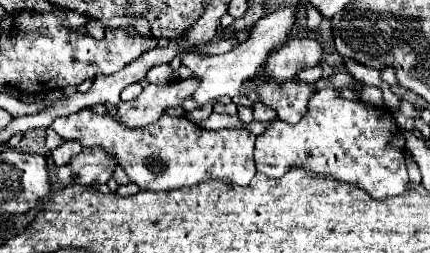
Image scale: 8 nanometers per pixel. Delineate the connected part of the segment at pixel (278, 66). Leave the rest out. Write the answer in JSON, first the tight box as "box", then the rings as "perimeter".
{"box":[262,39,322,83],"perimeter":[[[290,39],[290,41],[286,41],[280,49],[276,49],[276,51],[268,57],[268,61],[266,61],[266,65],[264,65],[264,71],[262,71],[262,77],[270,77],[270,79],[276,81],[276,83],[288,81],[288,79],[292,79],[300,69],[314,67],[314,65],[318,65],[320,61],[322,61],[322,47],[318,45],[318,41],[314,41],[314,39]]]}

